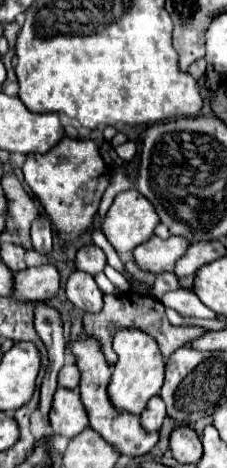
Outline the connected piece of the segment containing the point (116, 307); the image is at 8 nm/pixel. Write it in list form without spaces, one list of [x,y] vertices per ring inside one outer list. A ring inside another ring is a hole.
[[[123,292],[119,296],[105,296],[103,300],[105,300],[105,306],[99,314],[85,314],[83,330],[85,330],[85,334],[91,334],[91,336],[101,340],[103,354],[105,354],[105,358],[111,366],[117,362],[117,354],[113,352],[111,342],[113,342],[115,332],[119,332],[123,328],[137,328],[137,330],[149,334],[159,344],[163,358],[171,356],[177,348],[181,348],[181,346],[189,344],[191,340],[199,338],[201,334],[205,334],[205,328],[199,328],[199,326],[173,326],[173,324],[169,324],[167,316],[165,316],[165,306],[159,300],[155,300],[153,296],[147,296],[147,294]]]

